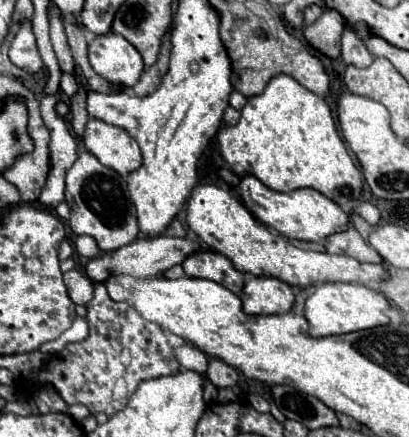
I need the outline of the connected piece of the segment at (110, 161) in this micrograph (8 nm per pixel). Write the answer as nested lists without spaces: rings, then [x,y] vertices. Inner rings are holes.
[[[89,119],[83,143],[91,153],[95,153],[95,157],[99,157],[99,161],[103,161],[103,165],[115,169],[123,177],[137,171],[143,163],[137,141],[125,129],[107,125],[105,121]]]

